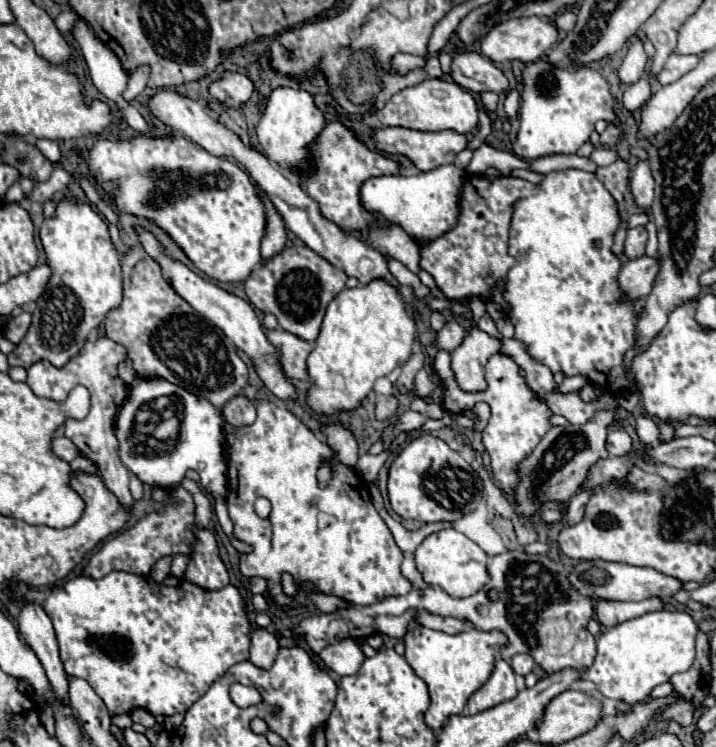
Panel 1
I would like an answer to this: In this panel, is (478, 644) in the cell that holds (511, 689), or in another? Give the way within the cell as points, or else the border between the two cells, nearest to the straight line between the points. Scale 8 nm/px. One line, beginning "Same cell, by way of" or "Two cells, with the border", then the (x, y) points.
Two cells, with the border (466, 712), (466, 704), (469, 697), (489, 680), (499, 657)

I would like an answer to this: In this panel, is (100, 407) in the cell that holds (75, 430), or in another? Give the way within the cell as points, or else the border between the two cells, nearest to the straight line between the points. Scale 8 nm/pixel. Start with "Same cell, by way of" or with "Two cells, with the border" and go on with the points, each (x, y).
Same cell, by way of (80, 427)

